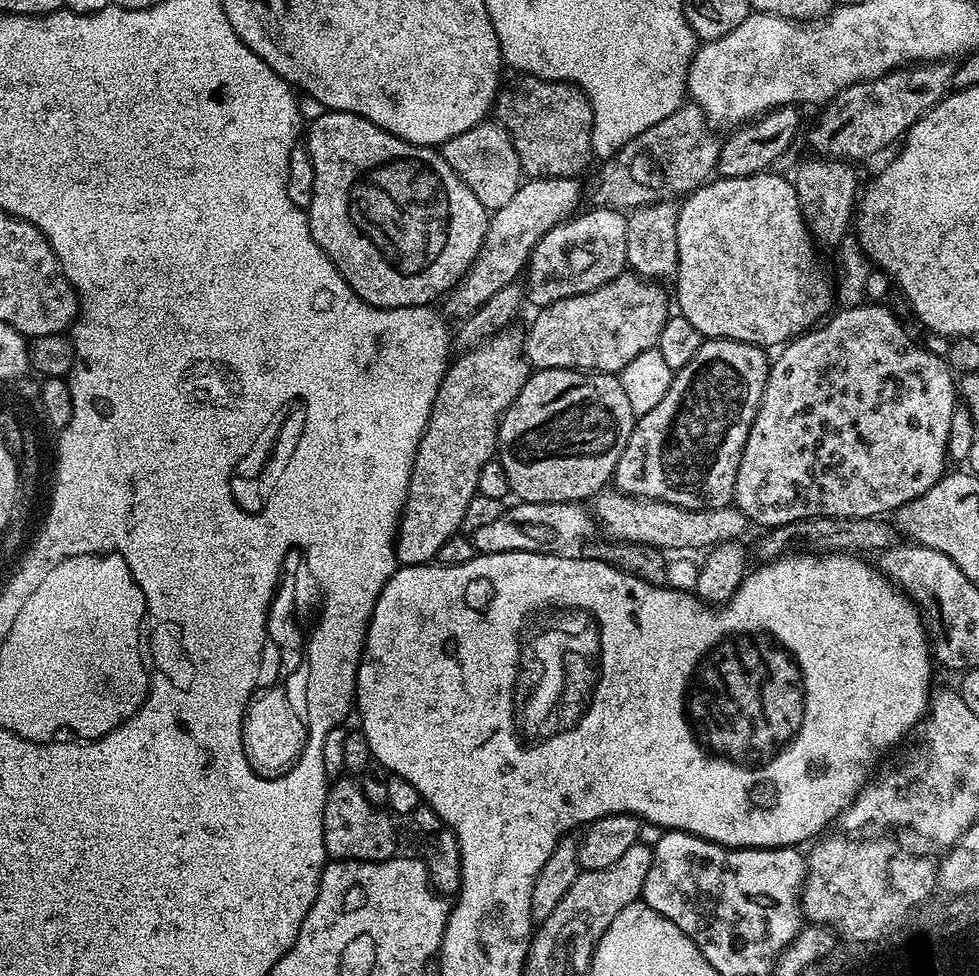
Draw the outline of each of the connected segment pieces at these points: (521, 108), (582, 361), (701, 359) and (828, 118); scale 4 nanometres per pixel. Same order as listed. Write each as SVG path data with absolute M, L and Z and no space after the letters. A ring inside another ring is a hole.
M520 74L515 78L517 80L513 84L505 83L497 91L494 116L512 139L521 173L528 178L579 177L579 172L594 160L592 107L586 94L575 84L562 80L543 80L527 74Z
M625 270L616 276L610 282L606 282L602 286L598 286L594 290L590 290L584 294L571 296L570 298L562 298L558 302L548 304L546 307L539 309L535 314L536 321L532 324L532 329L526 332L526 339L524 341L524 355L533 369L539 370L541 368L574 368L586 372L607 372L609 374L619 374L621 370L630 362L634 362L634 358L638 358L638 354L642 354L648 348L656 347L656 339L660 336L662 326L666 323L670 315L668 309L668 300L670 304L670 296L659 288L659 283L653 282L651 279L644 279L643 276L637 275L631 270Z
M705 339L690 362L675 369L666 398L662 398L654 410L637 419L626 442L626 450L622 450L616 463L615 487L628 496L661 500L679 508L729 507L734 500L734 482L742 450L766 386L770 356L764 352L767 351L763 347L743 344L741 340Z
M944 62L905 66L886 73L879 80L843 89L833 100L823 105L821 112L824 113L817 118L808 136L816 151L813 153L837 161L855 162L882 151L887 144L895 145L945 95L953 74L953 69L948 66Z

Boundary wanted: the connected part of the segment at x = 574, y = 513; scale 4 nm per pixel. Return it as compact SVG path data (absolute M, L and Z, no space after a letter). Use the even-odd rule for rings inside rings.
M516 502L487 526L470 533L477 553L489 556L503 552L555 552L567 553L585 543L593 535L594 521L591 511L583 503L526 504ZM593 528L593 532L592 532ZM573 547L573 548L572 548Z

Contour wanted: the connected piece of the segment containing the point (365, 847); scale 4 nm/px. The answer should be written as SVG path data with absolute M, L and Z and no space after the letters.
M352 778L331 781L324 803L324 851L332 860L361 860L373 864L393 859L397 855L393 817L383 807L375 808L355 782Z

